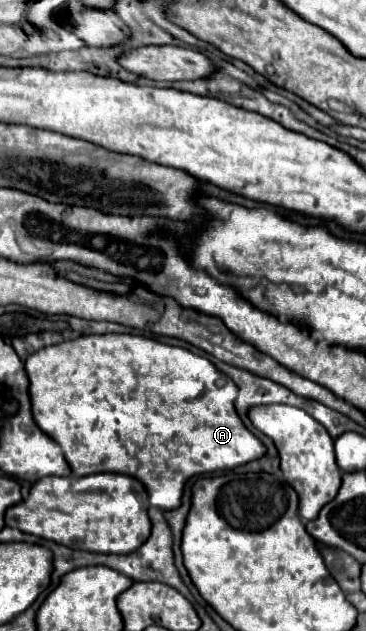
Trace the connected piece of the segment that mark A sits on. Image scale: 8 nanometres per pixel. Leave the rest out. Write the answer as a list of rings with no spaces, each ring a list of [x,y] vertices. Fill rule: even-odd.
[[[111,333],[111,335],[83,335],[83,337],[77,337],[73,341],[63,341],[63,343],[49,345],[49,347],[43,347],[43,349],[35,351],[33,355],[27,357],[25,369],[27,369],[27,375],[29,375],[29,395],[31,395],[31,403],[33,403],[35,423],[61,445],[61,449],[65,453],[65,459],[71,465],[73,473],[75,475],[93,475],[93,473],[113,471],[113,473],[137,477],[147,487],[149,501],[151,501],[153,507],[159,507],[159,509],[165,509],[165,511],[177,509],[181,505],[183,485],[189,477],[199,475],[199,473],[235,469],[235,467],[245,465],[249,461],[255,461],[255,459],[259,459],[267,453],[265,445],[251,431],[247,431],[241,417],[235,413],[235,397],[237,397],[239,389],[231,381],[231,377],[217,371],[215,365],[209,359],[199,357],[199,355],[187,351],[187,349],[165,345],[165,343],[159,343],[155,339],[141,337],[141,335],[115,335],[115,333]]]

